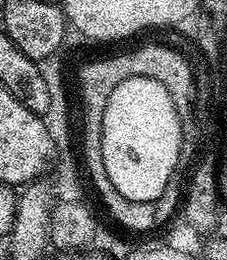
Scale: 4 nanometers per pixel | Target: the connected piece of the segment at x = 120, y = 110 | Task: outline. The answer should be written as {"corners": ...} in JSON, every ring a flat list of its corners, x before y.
{"corners":[[126,78,114,86,102,118,102,162,106,162,106,172,119,194,135,202,158,199,177,175,183,144,185,129,162,82]]}

